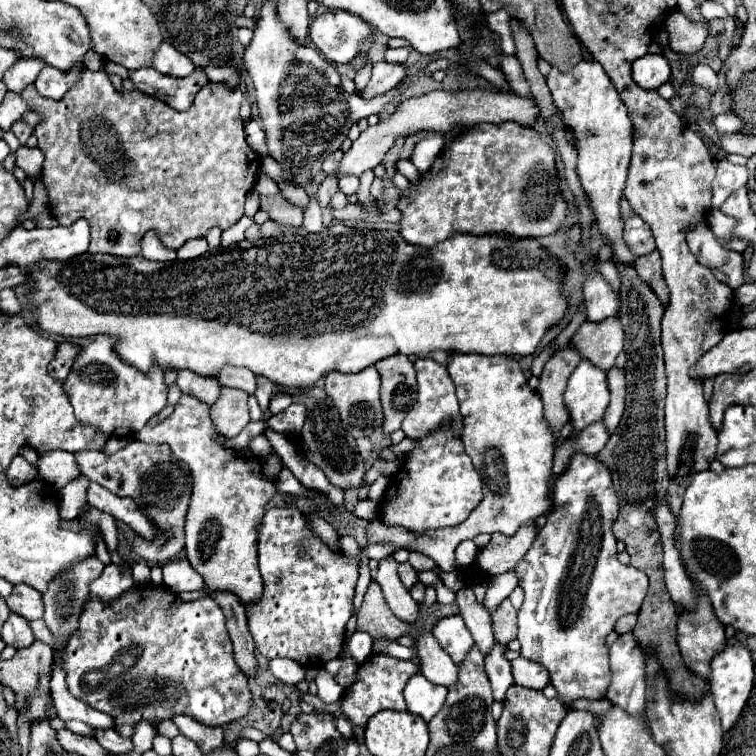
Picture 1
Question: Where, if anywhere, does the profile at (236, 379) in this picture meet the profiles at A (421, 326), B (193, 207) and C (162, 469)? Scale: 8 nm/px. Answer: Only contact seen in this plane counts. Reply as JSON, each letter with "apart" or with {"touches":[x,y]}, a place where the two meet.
{"A":{"touches":[235,366]},"B":"apart","C":"apart"}

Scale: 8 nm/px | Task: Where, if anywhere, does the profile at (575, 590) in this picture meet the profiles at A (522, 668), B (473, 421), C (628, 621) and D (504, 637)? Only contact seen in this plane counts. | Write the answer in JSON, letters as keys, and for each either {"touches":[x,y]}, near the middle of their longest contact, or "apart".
{"A":{"touches":[539,664]},"B":{"touches":[551,505]},"C":{"touches":[621,616]},"D":{"touches":[517,624]}}

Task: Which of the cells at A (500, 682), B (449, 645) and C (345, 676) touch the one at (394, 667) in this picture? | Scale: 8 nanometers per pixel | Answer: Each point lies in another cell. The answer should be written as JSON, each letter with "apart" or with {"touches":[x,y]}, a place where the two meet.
{"A":"apart","B":"apart","C":{"touches":[357,678]}}

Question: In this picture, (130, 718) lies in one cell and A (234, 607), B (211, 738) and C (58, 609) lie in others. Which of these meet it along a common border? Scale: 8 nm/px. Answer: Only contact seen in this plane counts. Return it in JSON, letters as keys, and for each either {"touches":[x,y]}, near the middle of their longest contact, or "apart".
{"A":{"touches":[229,636]},"B":{"touches":[196,720]},"C":{"touches":[77,628]}}

